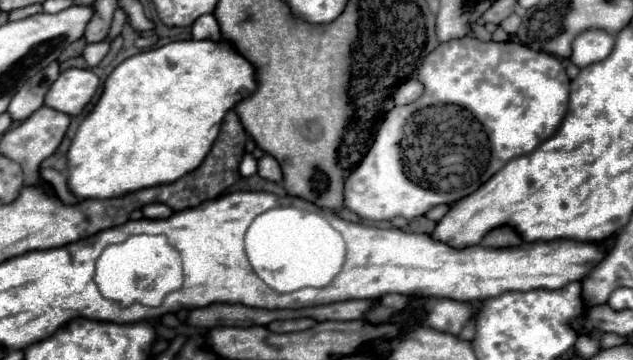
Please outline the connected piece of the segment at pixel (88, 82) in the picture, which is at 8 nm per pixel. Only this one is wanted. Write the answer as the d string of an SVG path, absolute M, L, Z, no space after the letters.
M67 69L59 73L45 95L45 105L67 115L79 115L99 87L99 79L89 69Z

